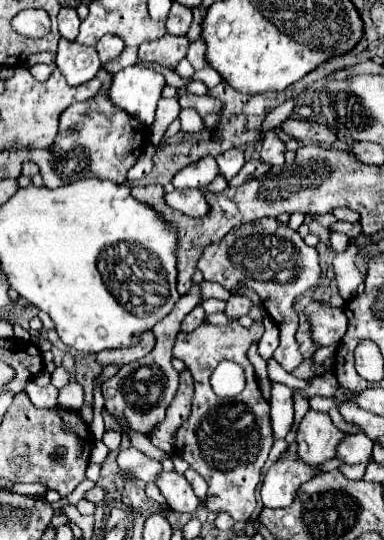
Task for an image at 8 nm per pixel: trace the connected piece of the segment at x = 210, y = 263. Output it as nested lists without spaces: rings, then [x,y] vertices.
[[[260,218],[256,222],[234,226],[220,242],[206,246],[196,268],[202,272],[204,280],[218,282],[230,294],[240,294],[240,288],[254,290],[280,328],[280,346],[274,352],[274,360],[286,372],[292,372],[302,364],[304,358],[298,354],[294,338],[298,330],[298,314],[292,306],[300,294],[318,282],[320,264],[316,248],[306,246],[298,232],[288,230],[288,226],[280,224],[276,218]]]

